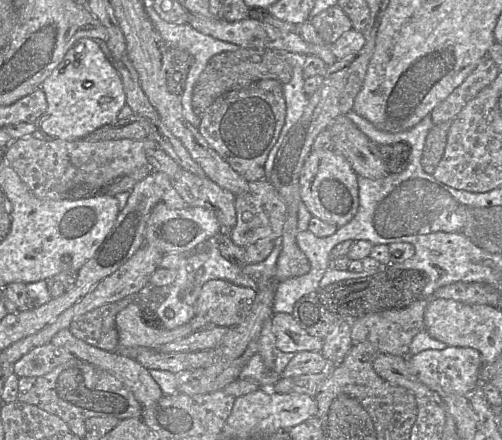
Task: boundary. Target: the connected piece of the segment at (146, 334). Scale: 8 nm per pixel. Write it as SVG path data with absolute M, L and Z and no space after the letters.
M132 302L116 315L119 348L157 348L185 338L204 327L215 327L208 322L208 318L198 315L175 329L157 330L148 318L148 322L144 322L145 314L141 312L141 305Z

